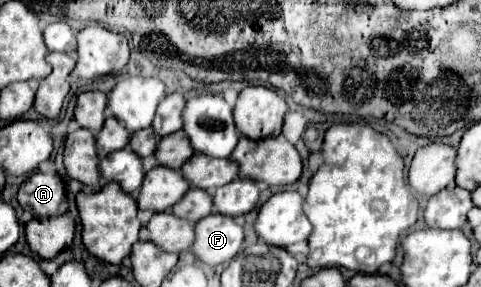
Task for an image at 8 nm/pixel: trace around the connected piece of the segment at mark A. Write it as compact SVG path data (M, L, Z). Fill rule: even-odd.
M32 173L20 185L18 201L34 217L54 217L68 211L66 189L58 173Z

